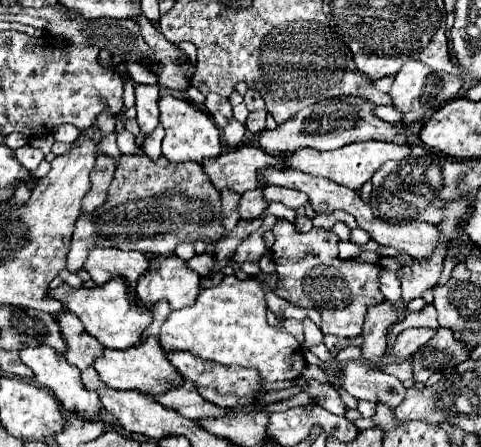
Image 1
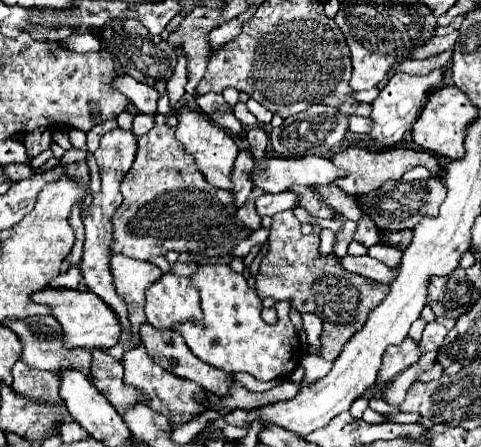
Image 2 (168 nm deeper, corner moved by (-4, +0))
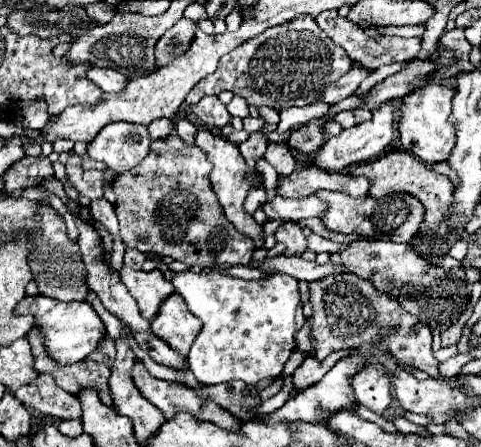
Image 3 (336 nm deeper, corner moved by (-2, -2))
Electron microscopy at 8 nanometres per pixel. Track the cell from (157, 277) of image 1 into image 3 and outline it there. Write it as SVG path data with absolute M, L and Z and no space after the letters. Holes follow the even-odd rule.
M180 293L168 295L160 303L156 319L152 321L152 333L164 339L170 347L180 351L182 355L188 353L200 329L202 329L200 319L188 311Z

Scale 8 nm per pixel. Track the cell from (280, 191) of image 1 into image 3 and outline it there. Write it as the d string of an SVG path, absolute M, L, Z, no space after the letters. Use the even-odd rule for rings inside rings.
M316 191L314 195L326 201L328 205L326 213L320 217L322 223L330 231L338 231L338 233L358 233L384 241L408 243L418 233L418 227L424 219L424 205L410 193L392 193L380 199L368 195L352 197L348 193L338 193L338 191Z

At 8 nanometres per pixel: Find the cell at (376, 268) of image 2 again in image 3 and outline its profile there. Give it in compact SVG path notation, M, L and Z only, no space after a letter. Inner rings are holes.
M282 255L264 261L264 265L260 265L258 269L264 275L286 273L286 275L292 275L294 279L298 279L298 281L316 281L316 279L346 271L346 267L342 263L336 265L336 263L328 261L324 265L316 265L312 261L304 261L302 257L282 257Z

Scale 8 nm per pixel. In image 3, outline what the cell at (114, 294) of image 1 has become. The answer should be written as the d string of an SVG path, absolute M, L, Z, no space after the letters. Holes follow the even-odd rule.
M34 295L34 297L24 297L16 309L16 313L32 313L36 317L36 325L42 329L46 337L46 351L52 359L56 359L60 365L70 365L86 359L98 343L106 335L106 327L102 319L96 315L90 303L86 301L60 301L52 299L46 295Z

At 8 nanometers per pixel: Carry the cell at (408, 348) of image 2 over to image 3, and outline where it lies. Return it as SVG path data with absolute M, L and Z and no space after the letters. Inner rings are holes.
M366 365L356 379L352 379L352 387L356 387L358 403L366 405L374 413L382 413L390 401L390 375L384 365Z

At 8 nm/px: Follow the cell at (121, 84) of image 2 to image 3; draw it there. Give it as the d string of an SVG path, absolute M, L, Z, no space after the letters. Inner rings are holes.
M92 67L88 71L88 77L106 93L122 93L128 85L128 77L122 75L120 71L114 71L114 69Z

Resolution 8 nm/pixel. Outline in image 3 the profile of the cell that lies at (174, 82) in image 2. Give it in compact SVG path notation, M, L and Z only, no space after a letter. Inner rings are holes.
M172 119L170 133L164 139L152 141L146 159L114 181L122 243L146 255L170 255L190 267L216 267L220 263L248 265L256 249L254 241L226 219L208 179L210 169L212 165L204 151L182 141L176 131L176 119Z

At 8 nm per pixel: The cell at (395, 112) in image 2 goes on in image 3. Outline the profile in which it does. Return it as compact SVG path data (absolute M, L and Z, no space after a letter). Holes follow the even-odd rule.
M386 101L378 109L372 111L370 121L358 123L350 129L344 129L336 137L330 137L322 145L322 149L314 155L314 165L320 169L326 169L326 171L342 171L348 165L360 165L360 163L366 163L370 159L376 159L378 155L382 155L394 135L394 111L396 111L394 101Z

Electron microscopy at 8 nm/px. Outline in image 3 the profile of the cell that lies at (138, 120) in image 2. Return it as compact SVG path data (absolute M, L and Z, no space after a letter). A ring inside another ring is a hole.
M158 119L158 121L152 121L148 125L148 133L150 133L152 139L162 139L162 137L168 135L168 131L170 131L170 121L168 119Z

